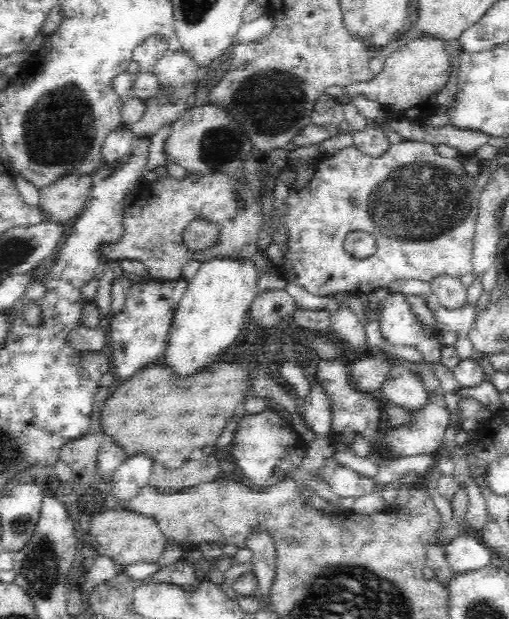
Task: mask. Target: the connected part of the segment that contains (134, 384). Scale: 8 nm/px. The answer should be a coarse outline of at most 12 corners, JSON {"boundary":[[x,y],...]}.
{"boundary":[[245,362],[159,365],[101,404],[100,432],[177,470],[242,413]]}

